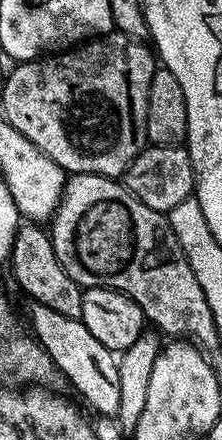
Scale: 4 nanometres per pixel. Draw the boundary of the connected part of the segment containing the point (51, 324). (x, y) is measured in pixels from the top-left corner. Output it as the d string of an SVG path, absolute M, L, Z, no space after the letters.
M32 303L27 316L31 319L30 335L48 352L49 358L62 373L62 379L79 391L79 396L99 416L117 417L117 406L121 406L121 385L117 378L119 361L116 353L109 351L89 330L85 330L82 320L65 318L65 314L57 314L57 310L49 310L49 306Z

